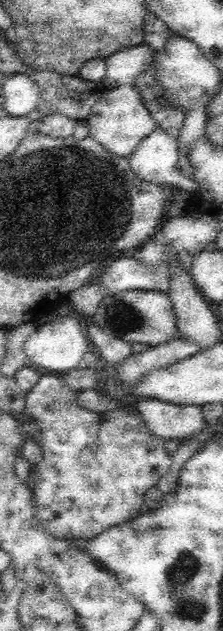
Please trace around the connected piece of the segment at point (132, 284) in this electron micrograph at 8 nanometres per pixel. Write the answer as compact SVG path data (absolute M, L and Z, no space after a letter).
M130 254L114 261L104 271L101 284L108 294L124 290L150 290L167 293L169 290L168 269L167 261L148 264Z

